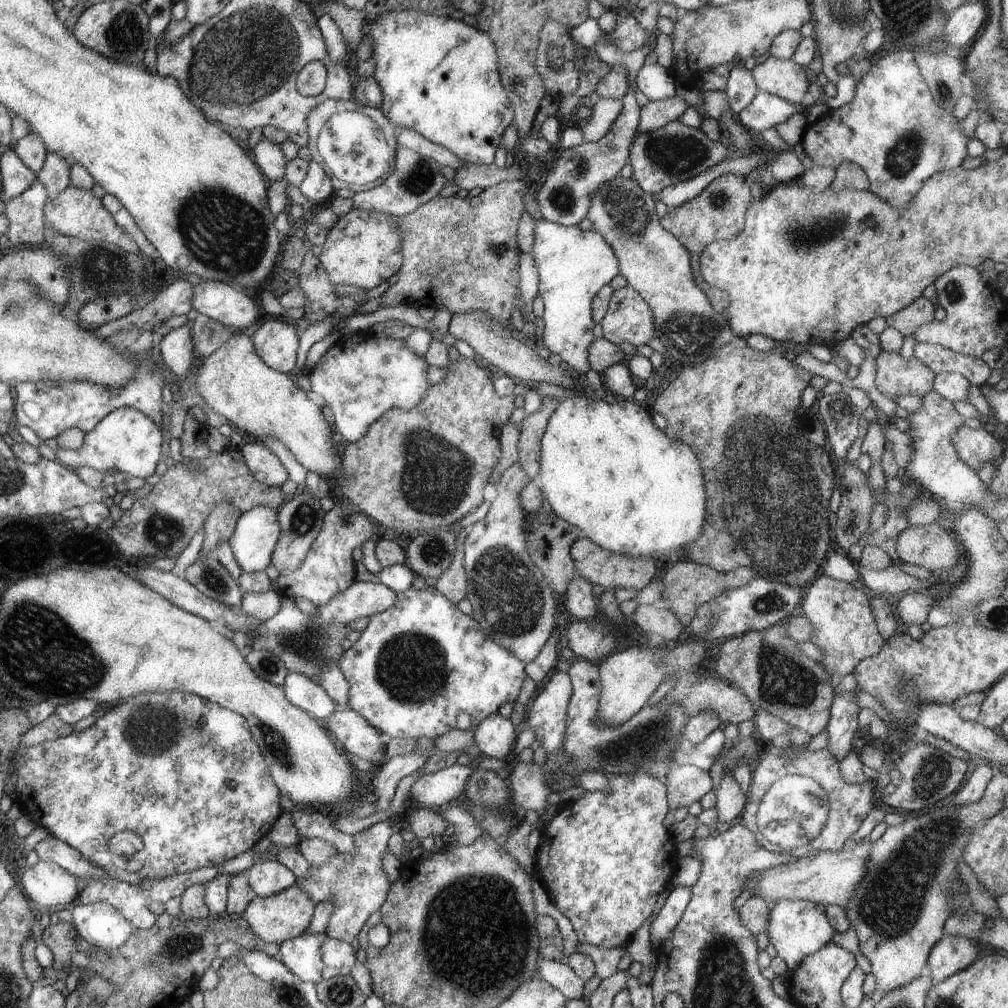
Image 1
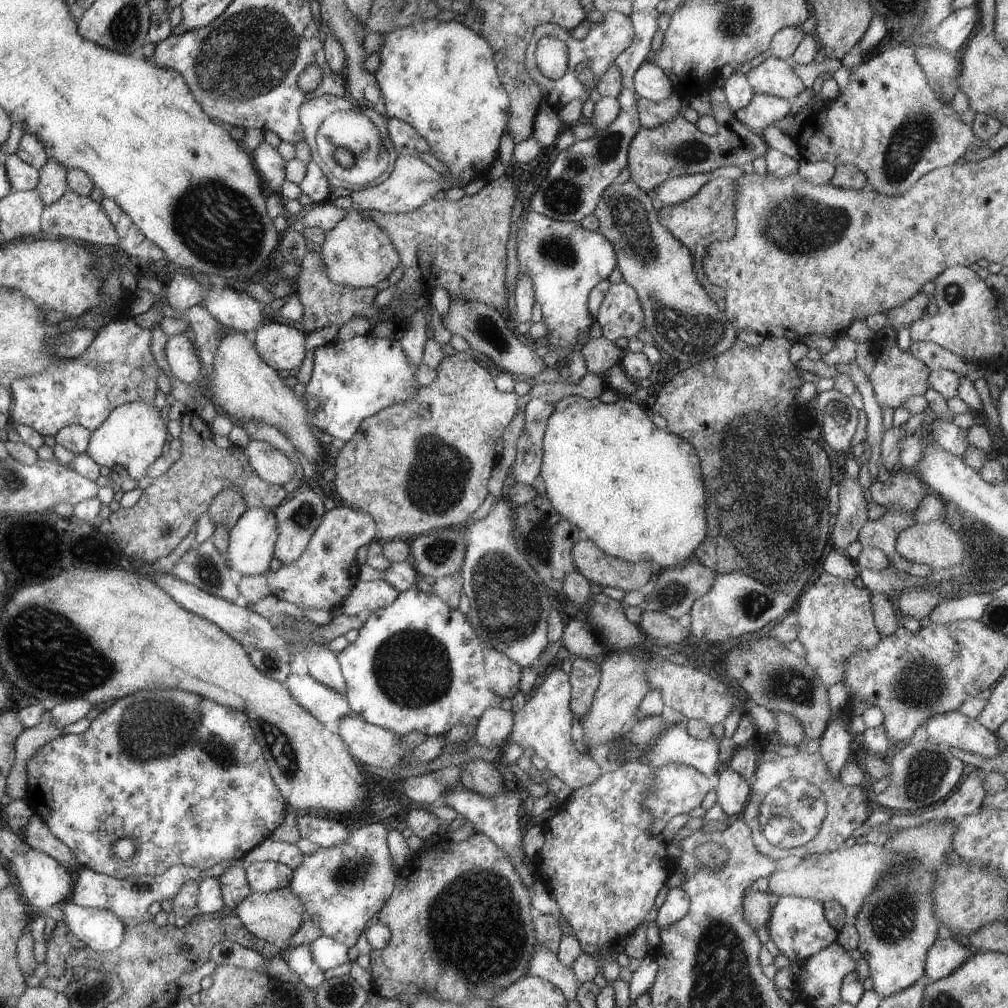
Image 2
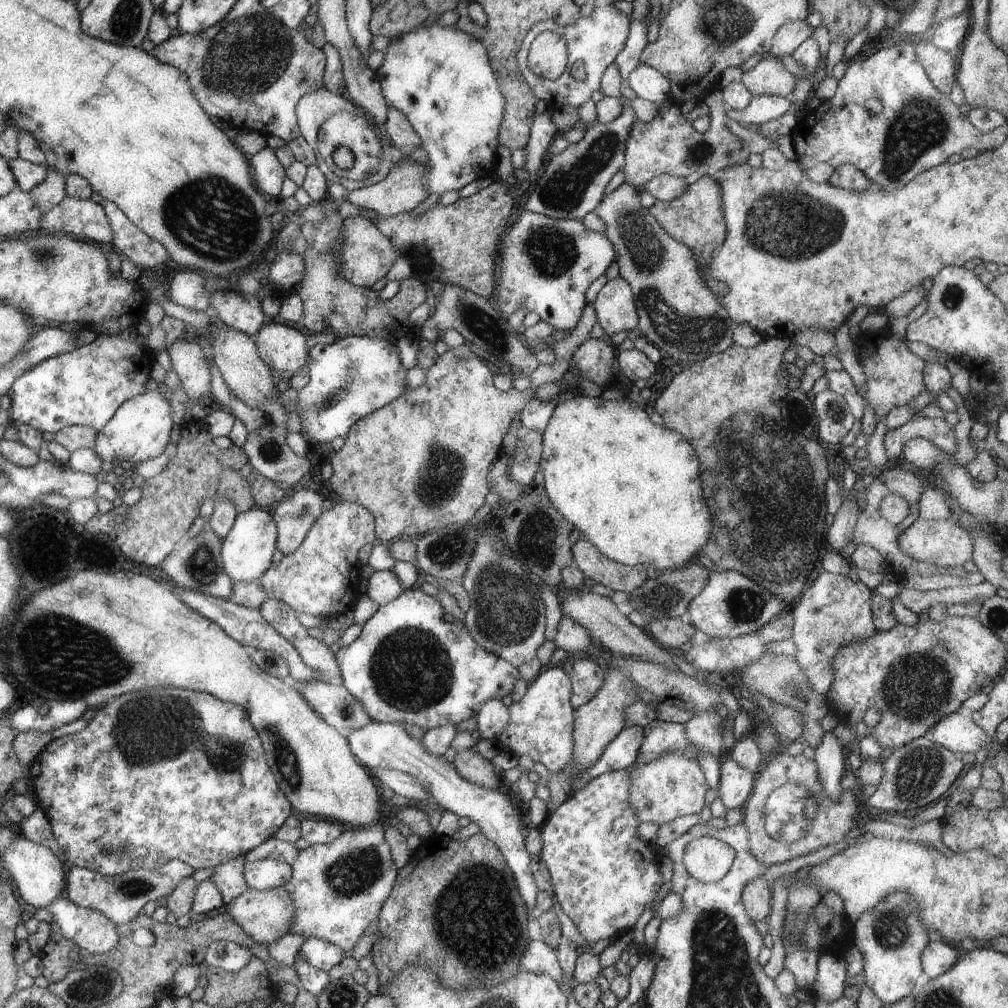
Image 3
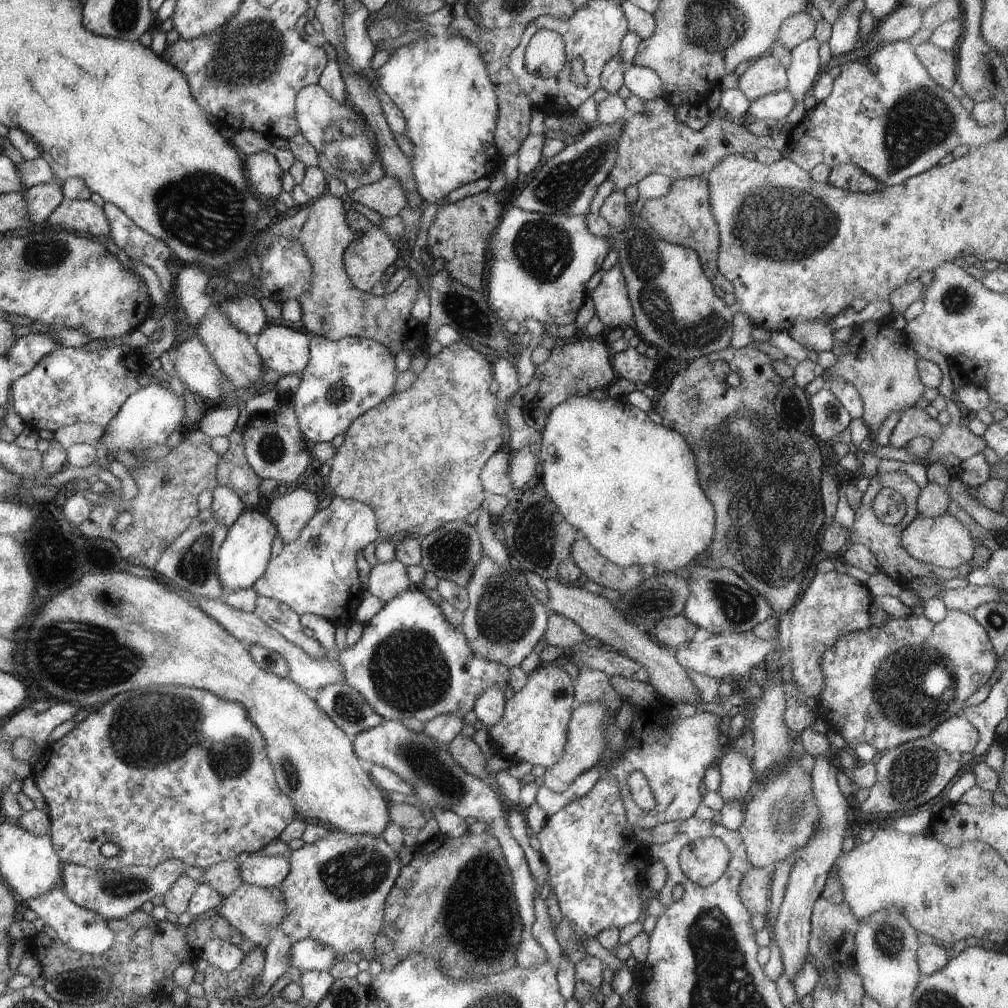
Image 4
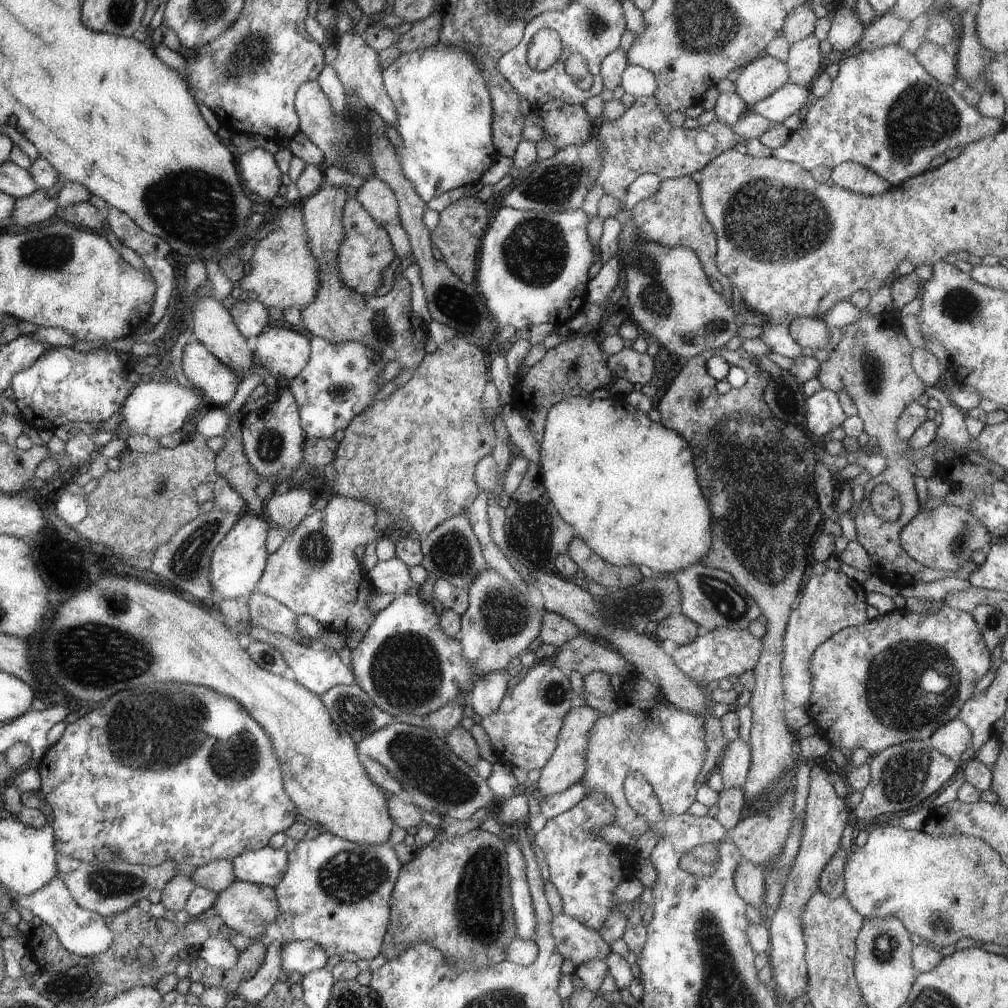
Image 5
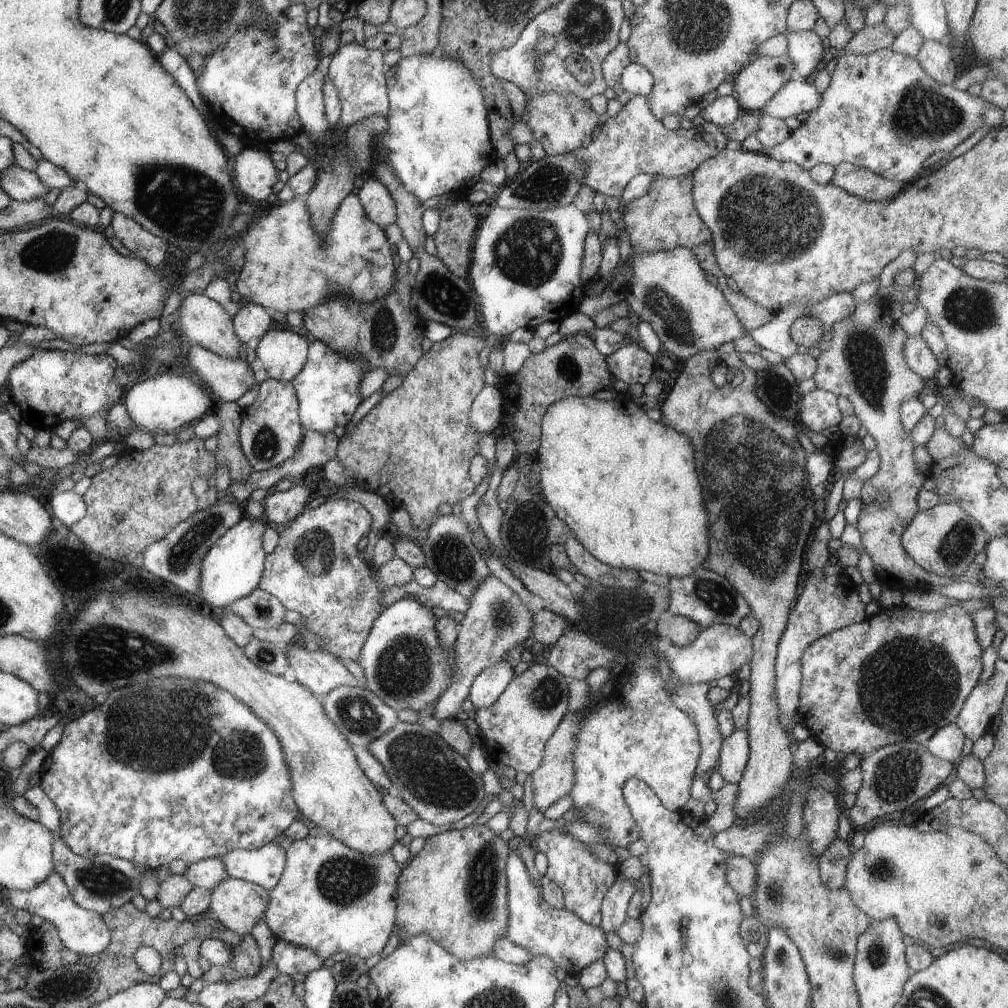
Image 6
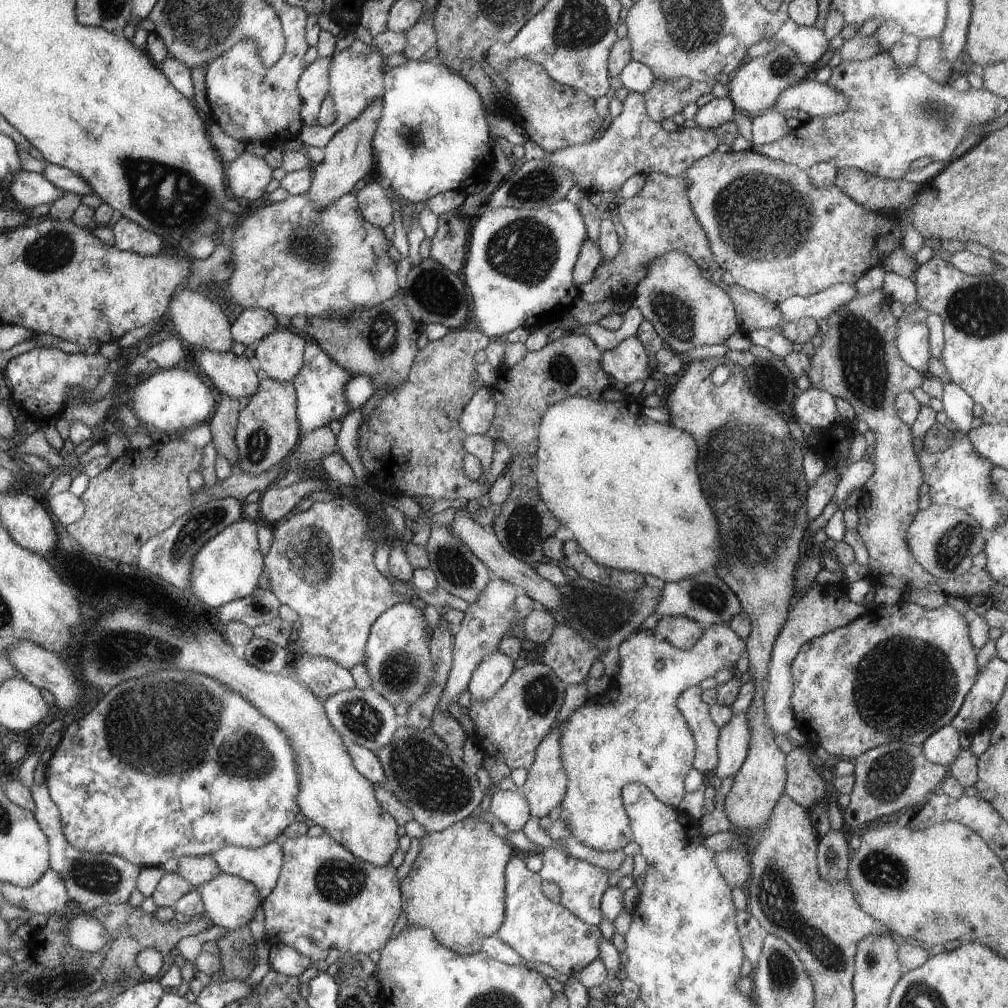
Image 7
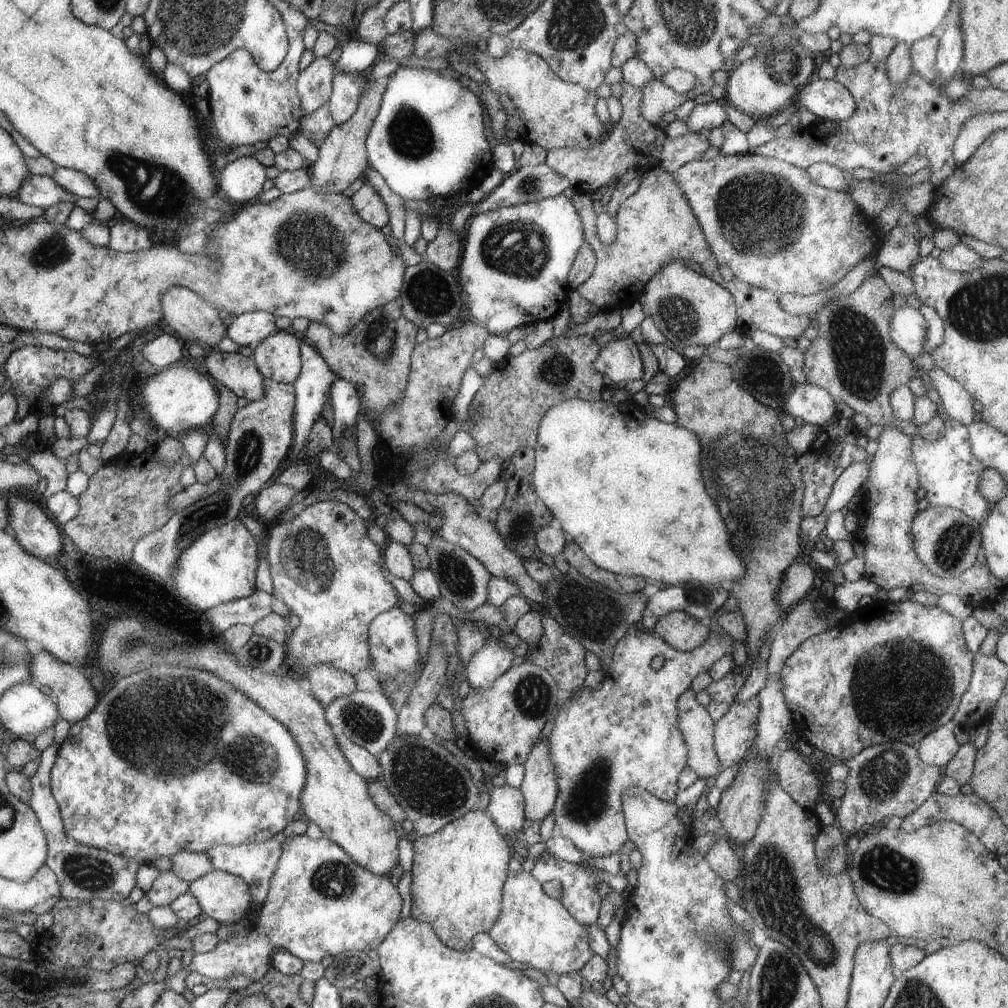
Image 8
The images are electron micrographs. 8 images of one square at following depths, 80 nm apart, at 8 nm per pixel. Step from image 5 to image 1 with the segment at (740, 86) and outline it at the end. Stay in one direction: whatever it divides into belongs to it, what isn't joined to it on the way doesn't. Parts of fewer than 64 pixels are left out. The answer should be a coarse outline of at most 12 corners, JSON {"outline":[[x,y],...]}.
{"outline":[[772,55],[752,74],[760,91],[798,107],[810,84],[802,65]]}

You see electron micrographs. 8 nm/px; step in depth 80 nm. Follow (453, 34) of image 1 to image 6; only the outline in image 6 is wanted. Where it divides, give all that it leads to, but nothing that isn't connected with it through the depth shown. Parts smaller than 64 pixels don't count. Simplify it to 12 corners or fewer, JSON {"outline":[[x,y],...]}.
{"outline":[[446,55],[385,72],[378,152],[422,203],[499,160],[472,71]]}

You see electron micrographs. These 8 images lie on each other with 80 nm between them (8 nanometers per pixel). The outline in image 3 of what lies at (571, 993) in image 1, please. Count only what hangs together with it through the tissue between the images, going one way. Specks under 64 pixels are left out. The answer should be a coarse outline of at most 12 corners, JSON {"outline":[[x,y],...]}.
{"outline":[[530,941],[518,972],[550,975],[560,984],[557,949]]}

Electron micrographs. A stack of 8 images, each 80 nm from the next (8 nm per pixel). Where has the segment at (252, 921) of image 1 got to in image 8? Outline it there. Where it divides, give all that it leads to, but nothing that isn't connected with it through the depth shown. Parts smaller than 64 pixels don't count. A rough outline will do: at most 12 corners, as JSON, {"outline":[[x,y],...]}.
{"outline":[[213,870],[190,883],[204,914],[220,925],[248,916],[251,886]]}

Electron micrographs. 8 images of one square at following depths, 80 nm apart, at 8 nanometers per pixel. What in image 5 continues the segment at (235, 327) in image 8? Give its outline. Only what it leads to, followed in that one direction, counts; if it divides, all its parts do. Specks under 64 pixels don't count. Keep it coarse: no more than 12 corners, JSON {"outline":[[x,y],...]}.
{"outline":[[237,295],[228,310],[245,337],[268,330],[261,302]]}

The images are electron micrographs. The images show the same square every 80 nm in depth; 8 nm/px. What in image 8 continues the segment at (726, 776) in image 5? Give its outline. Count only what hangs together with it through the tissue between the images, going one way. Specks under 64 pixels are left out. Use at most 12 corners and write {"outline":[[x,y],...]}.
{"outline":[[757,695],[732,703],[715,722],[722,769],[739,765],[753,746]]}

